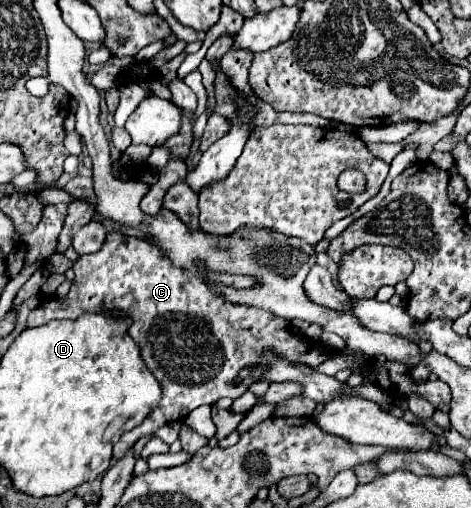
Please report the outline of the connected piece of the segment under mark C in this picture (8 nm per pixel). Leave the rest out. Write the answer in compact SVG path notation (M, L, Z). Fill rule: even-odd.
M108 233L102 249L92 255L82 255L74 263L74 269L76 269L76 277L70 287L70 293L58 299L50 297L44 303L40 303L36 309L32 309L26 319L26 329L38 327L52 319L62 319L62 317L74 321L82 313L130 317L132 325L128 327L128 335L138 345L146 367L158 379L162 387L162 399L158 405L154 405L154 409L150 411L150 417L146 417L146 421L142 421L142 425L134 427L132 431L122 433L120 441L114 445L114 459L122 457L126 449L134 445L140 437L152 437L162 425L184 419L190 411L194 411L200 405L212 405L222 397L238 399L240 395L244 395L248 387L260 381L270 369L270 361L264 357L266 351L272 351L278 359L286 357L292 365L306 365L312 369L322 365L330 357L328 349L320 341L310 341L306 335L296 333L288 319L278 317L264 309L226 301L222 293L206 287L192 273L178 269L168 257L162 257L162 253L158 253L158 249L154 249L146 241L126 237L120 233ZM240 369L250 369L250 375L246 377L246 381L242 381L240 387L232 387L228 381L234 379L240 373Z

